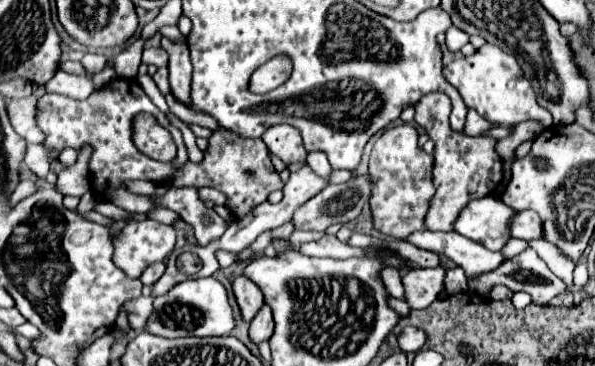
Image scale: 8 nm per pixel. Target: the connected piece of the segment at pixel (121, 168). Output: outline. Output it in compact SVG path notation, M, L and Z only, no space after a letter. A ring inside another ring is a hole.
M116 78L100 90L94 90L88 100L78 101L60 94L44 94L38 100L38 110L42 110L42 118L46 120L46 140L44 146L50 150L62 152L64 148L80 150L82 146L92 146L92 156L88 162L88 170L92 174L90 182L94 194L100 198L108 198L108 190L126 188L126 180L148 180L162 184L172 178L172 172L186 164L188 154L182 132L174 128L166 115L161 112L152 100L142 92L142 86L136 78ZM138 112L150 112L155 118L172 132L174 142L178 146L178 154L172 162L156 164L152 158L142 156L138 148L132 144L132 118Z

